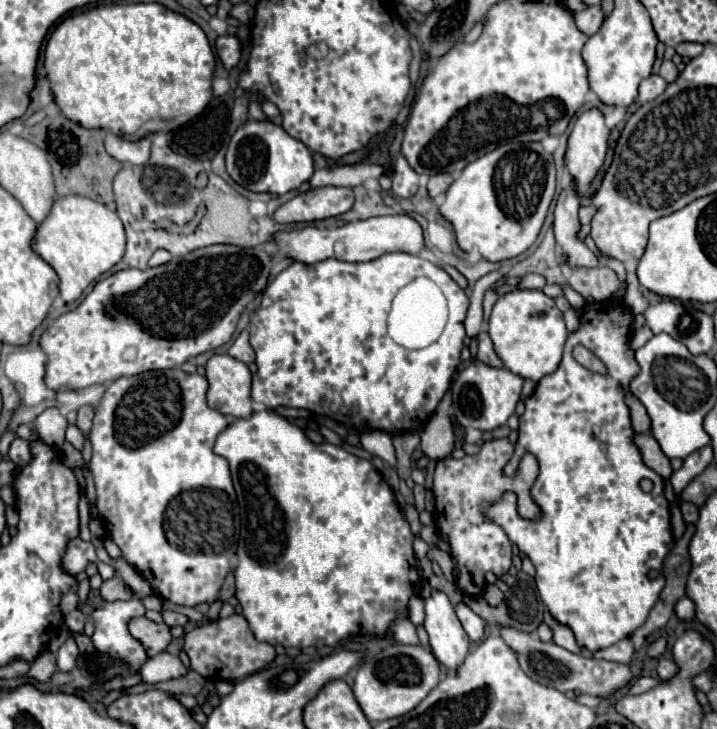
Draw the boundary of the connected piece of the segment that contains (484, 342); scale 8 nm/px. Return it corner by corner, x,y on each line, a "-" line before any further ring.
481,331
481,333
477,335
477,359
483,361
485,365
491,365
491,367
503,367
501,359
497,357
497,353
495,353
495,349
493,349
491,337
489,337
485,331

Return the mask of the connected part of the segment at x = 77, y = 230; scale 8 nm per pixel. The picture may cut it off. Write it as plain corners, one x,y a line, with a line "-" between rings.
69,195
55,201
49,217
37,229
33,249
57,271
63,301
73,303
83,291
113,269
125,253
125,227
115,211
89,197

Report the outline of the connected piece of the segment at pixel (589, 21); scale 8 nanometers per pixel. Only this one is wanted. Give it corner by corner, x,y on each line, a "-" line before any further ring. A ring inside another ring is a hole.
589,7
589,9
583,9
583,11
575,11
573,19
575,19
575,25
585,35
591,37
593,33
599,31
599,27
603,23
603,11
601,11
601,7

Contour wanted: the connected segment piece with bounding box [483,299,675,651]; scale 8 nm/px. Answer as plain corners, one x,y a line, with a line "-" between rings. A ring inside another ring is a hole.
607,299
607,301
601,301
601,303
587,303
581,311
581,319
579,319
579,329
569,333
567,341
565,341
565,351
563,351
563,359
561,359
561,365
555,373
551,375
545,375
531,397
525,399
525,413
519,417
519,439
515,443
515,449
513,449
513,455
511,459
507,461
503,473
505,475
513,475
517,465
519,465
519,459
525,455
525,453
533,453
539,461
539,475
531,487
531,499
539,505
539,511
541,511
541,517
539,519
523,519
519,517
517,513
517,495
513,491
505,491
501,495
501,499
489,507
483,509
483,517
489,519
491,523
497,523
505,533
507,537
511,539
511,543
515,543
519,547
519,551
523,551
531,563
535,565
537,569
537,575
535,575
535,583
537,583
537,589
539,589
539,595
545,603
545,607
549,609
549,613
563,625
569,625
575,633
575,639
577,639
577,645
581,647
587,647
589,651
597,651
601,647
609,647
625,637
629,637
637,627
641,627
651,611
651,607
657,603
659,599
659,593
661,589
665,587
665,577
661,573
663,569
663,559
667,557
667,553
673,549
675,545
675,539
673,539
673,533
671,533
671,523
669,523
669,503
663,495
663,477
659,477
653,469
649,469
645,463
643,463
643,457
641,457
641,451
639,447
633,443
633,437
635,437
635,431
633,431
633,425
631,425
631,417
629,417
629,407
625,403
625,393
629,391
629,381
639,373
639,365
633,357
633,349
631,349
631,333
633,333
633,313
621,305
619,301
613,301
613,299
-
577,345
583,345
587,347
589,351
593,351
601,361
603,365
607,367
607,375
599,375
599,373
593,373
589,369
585,369
583,365
579,365
573,357
573,347
-
641,479
651,479
653,481
653,489
649,493
645,493
641,489

